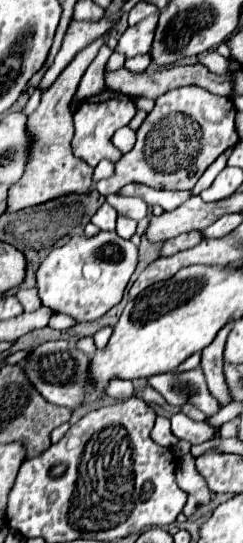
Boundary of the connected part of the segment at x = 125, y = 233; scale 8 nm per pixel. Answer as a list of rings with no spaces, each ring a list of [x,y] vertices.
[[[118,216],[118,226],[116,226],[116,232],[118,232],[118,236],[122,236],[122,238],[130,240],[130,238],[134,236],[134,232],[136,232],[136,222],[134,222],[134,220],[130,220],[130,218]]]

